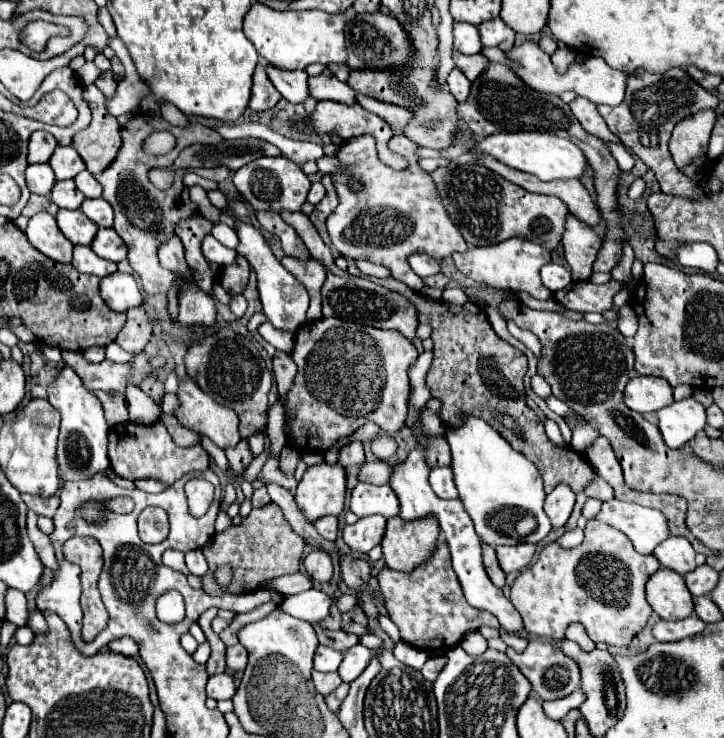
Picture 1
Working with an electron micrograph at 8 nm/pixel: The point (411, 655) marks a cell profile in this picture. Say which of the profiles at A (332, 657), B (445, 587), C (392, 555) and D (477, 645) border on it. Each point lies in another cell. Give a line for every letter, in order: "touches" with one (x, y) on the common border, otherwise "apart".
A: apart
B: touches (416, 647)
C: apart
D: apart

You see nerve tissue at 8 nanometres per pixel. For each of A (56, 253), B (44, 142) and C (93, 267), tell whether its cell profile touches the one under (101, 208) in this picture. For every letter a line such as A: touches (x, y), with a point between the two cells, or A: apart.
A: apart
B: apart
C: apart

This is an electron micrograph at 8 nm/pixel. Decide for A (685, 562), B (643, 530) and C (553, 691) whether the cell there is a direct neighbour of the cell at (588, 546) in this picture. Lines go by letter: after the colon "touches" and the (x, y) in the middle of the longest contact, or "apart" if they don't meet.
A: touches (657, 559)
B: touches (624, 534)
C: touches (545, 638)

